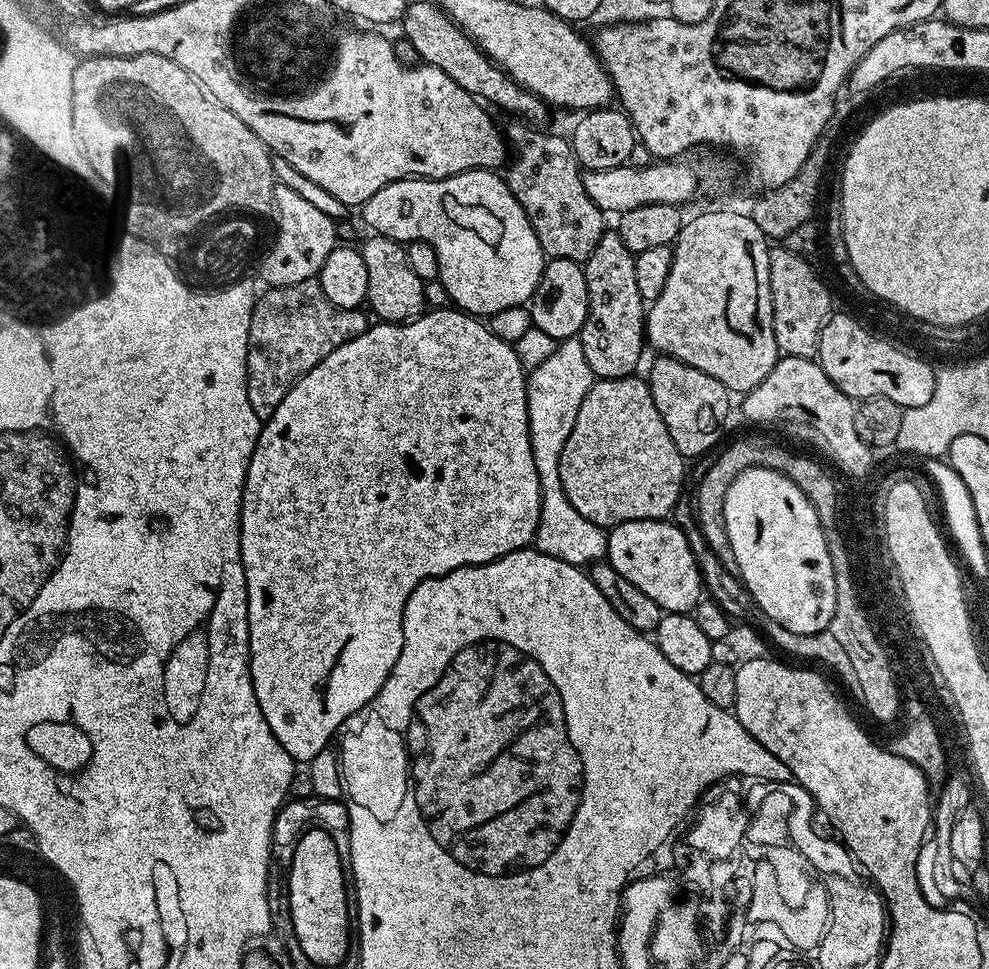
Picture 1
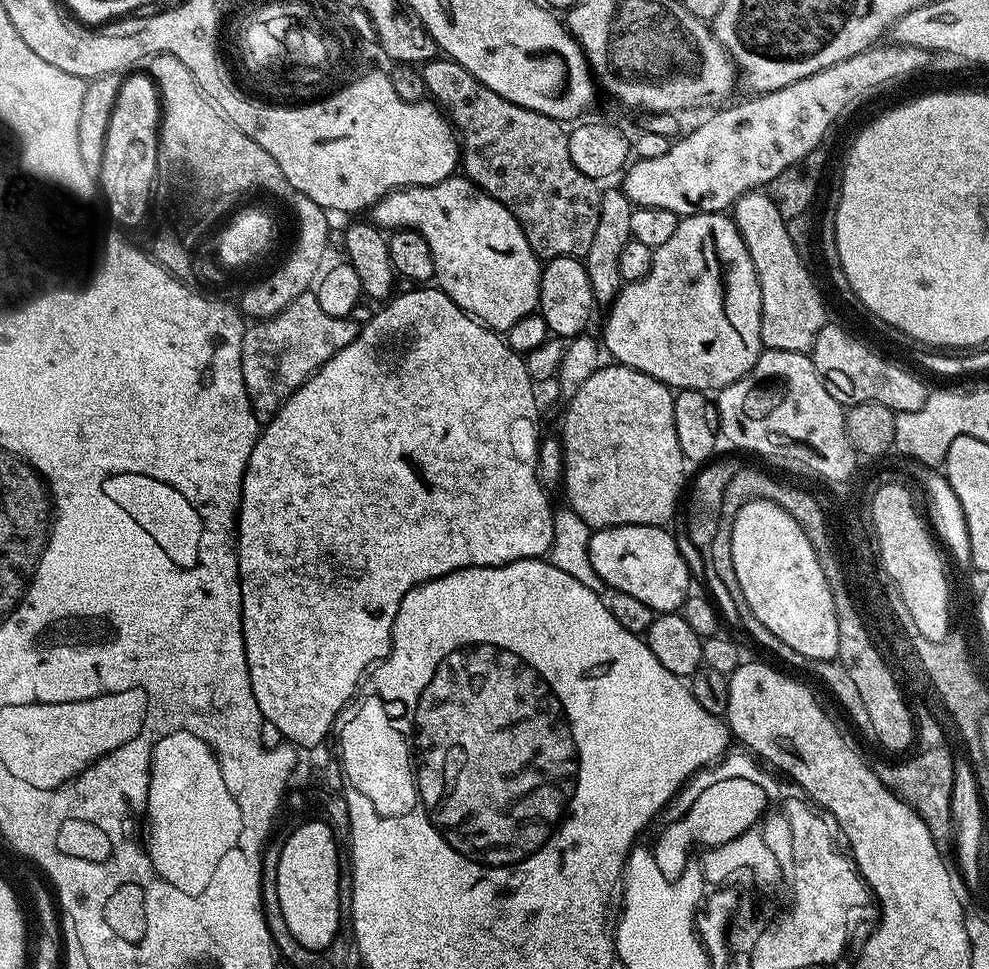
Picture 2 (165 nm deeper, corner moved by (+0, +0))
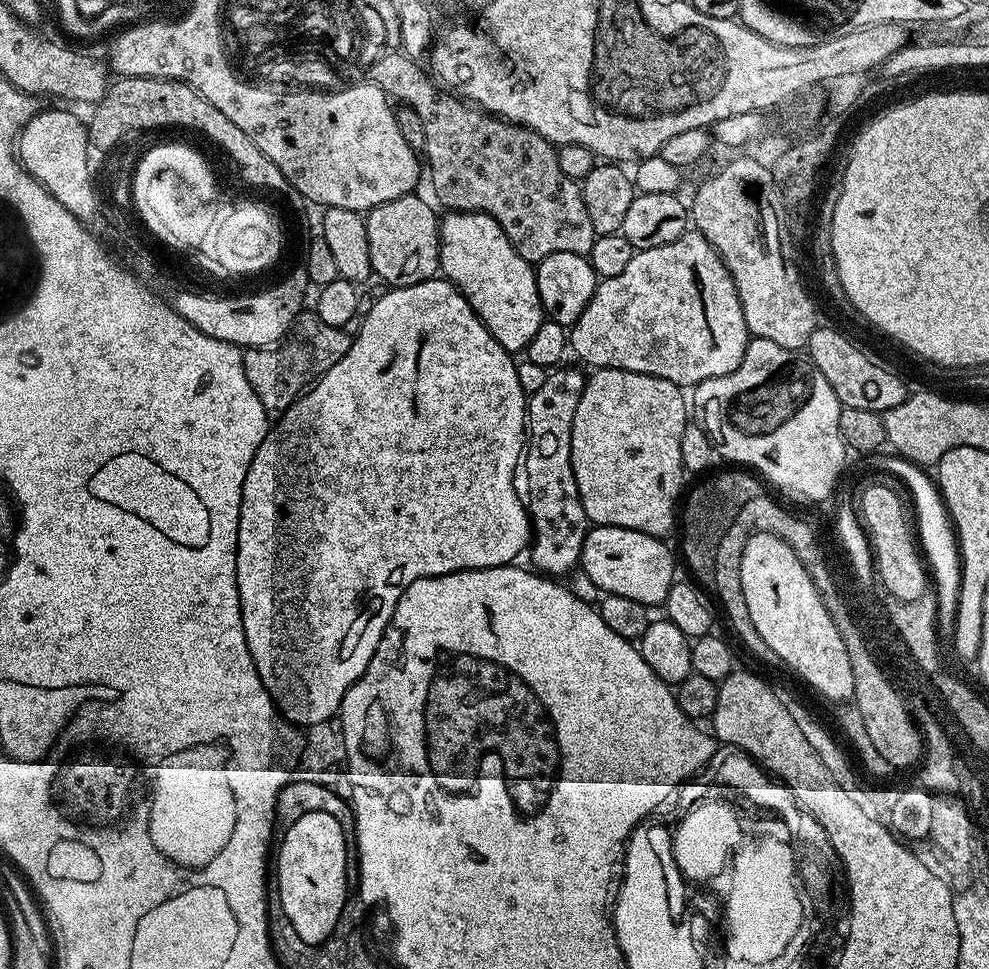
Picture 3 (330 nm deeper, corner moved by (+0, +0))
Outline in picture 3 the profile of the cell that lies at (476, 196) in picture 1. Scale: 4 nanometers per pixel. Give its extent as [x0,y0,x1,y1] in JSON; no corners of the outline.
[440,212,544,353]

